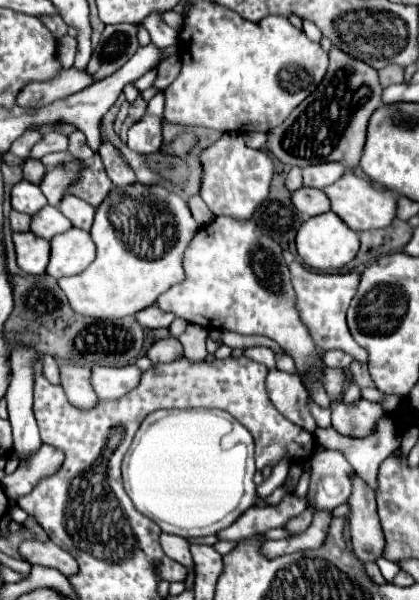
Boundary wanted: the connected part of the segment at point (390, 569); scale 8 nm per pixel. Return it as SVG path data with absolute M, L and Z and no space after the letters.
M378 559L376 561L378 563L378 567L380 567L380 571L382 571L382 575L384 575L384 579L390 583L394 577L396 577L396 573L400 571L400 567L396 565L396 563L392 563L392 561L386 561L386 559Z

